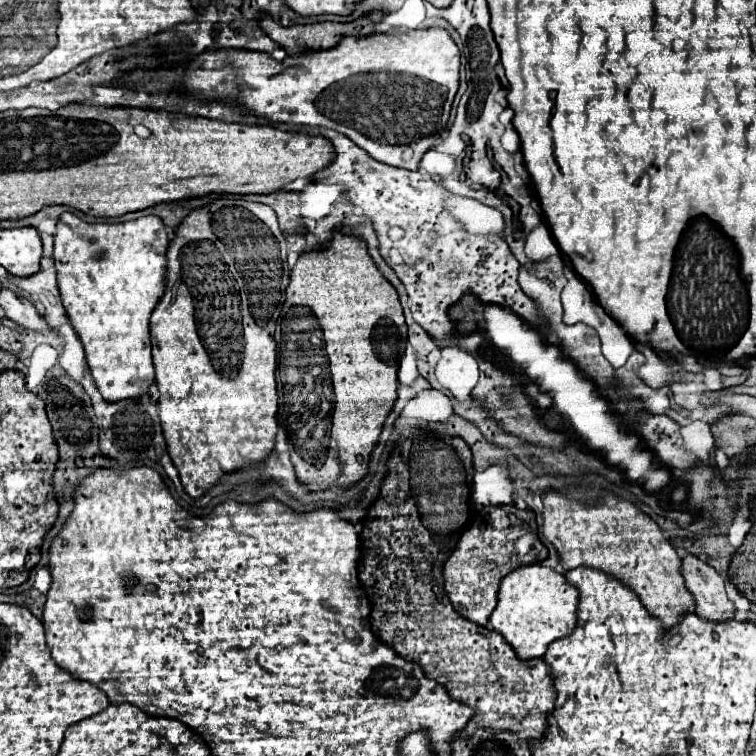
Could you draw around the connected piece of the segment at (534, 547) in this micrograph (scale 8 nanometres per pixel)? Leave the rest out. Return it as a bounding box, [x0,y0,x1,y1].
[444,507,548,625]

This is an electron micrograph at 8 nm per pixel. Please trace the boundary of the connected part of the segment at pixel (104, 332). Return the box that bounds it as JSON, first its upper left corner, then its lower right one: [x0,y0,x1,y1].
[54,213,170,403]

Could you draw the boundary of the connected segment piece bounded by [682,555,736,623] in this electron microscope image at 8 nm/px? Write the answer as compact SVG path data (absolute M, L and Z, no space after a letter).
M688 555L682 561L682 575L686 579L688 591L696 599L696 615L718 623L734 619L736 607L728 599L724 579L720 573L716 573L714 567L694 555Z

